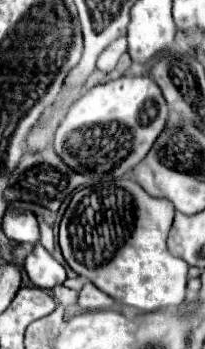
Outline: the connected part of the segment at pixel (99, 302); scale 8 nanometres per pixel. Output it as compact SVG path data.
M85 283L81 293L79 293L79 307L85 311L89 311L89 309L111 309L111 307L115 307L115 299L105 295L93 283Z

